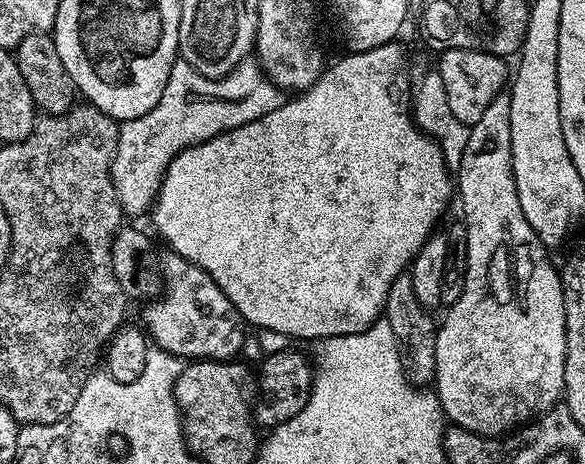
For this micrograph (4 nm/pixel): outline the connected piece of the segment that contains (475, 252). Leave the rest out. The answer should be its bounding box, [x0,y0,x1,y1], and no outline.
[434,92,566,438]

